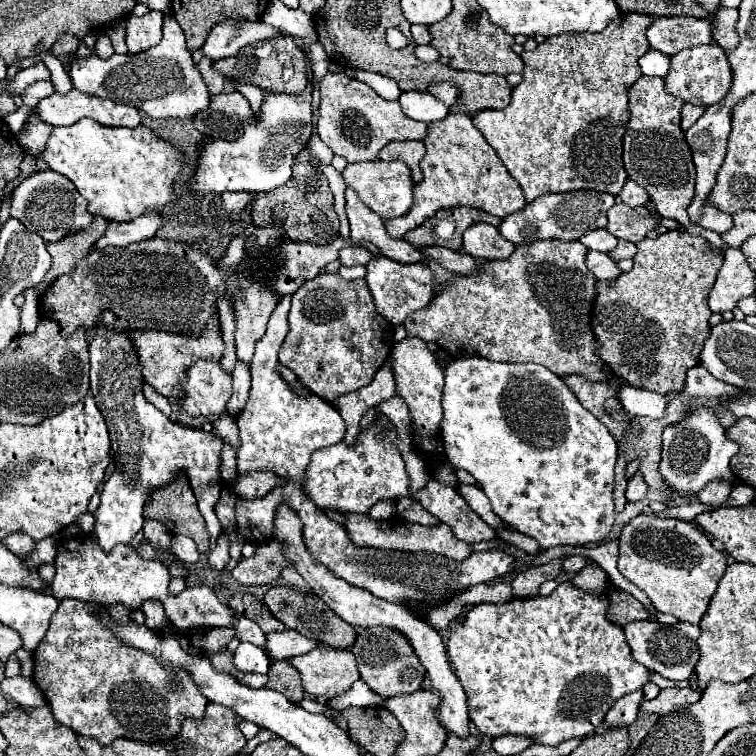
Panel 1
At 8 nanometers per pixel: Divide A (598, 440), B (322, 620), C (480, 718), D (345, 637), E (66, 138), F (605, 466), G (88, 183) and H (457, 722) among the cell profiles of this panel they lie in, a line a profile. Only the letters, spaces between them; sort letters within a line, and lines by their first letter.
A F
B D
C
E G
H

